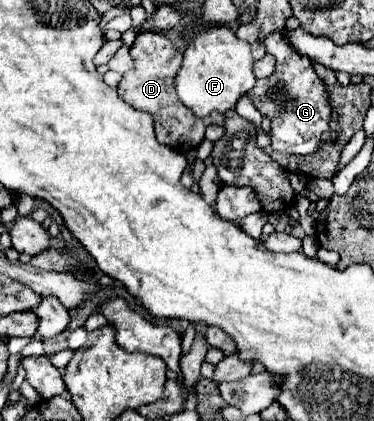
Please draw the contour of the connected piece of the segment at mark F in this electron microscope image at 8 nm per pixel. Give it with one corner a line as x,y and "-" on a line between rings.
210,26
196,32
184,50
182,68
178,70
174,84
178,98
196,116
204,118
212,110
228,112
236,106
238,98
244,96
256,82
252,74
254,58
250,54
250,44
240,40
228,26

